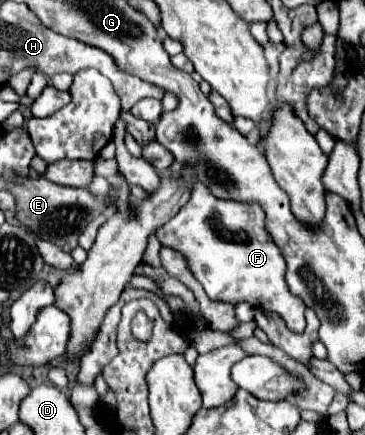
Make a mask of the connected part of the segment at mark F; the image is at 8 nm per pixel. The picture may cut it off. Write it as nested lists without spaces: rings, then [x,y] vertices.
[[[192,183],[188,203],[166,225],[156,229],[156,237],[164,247],[182,253],[210,299],[232,305],[248,301],[256,309],[280,315],[290,331],[302,333],[306,329],[306,305],[290,293],[284,281],[286,263],[264,223],[258,221],[258,211],[262,209],[254,203],[214,199],[202,183]]]

